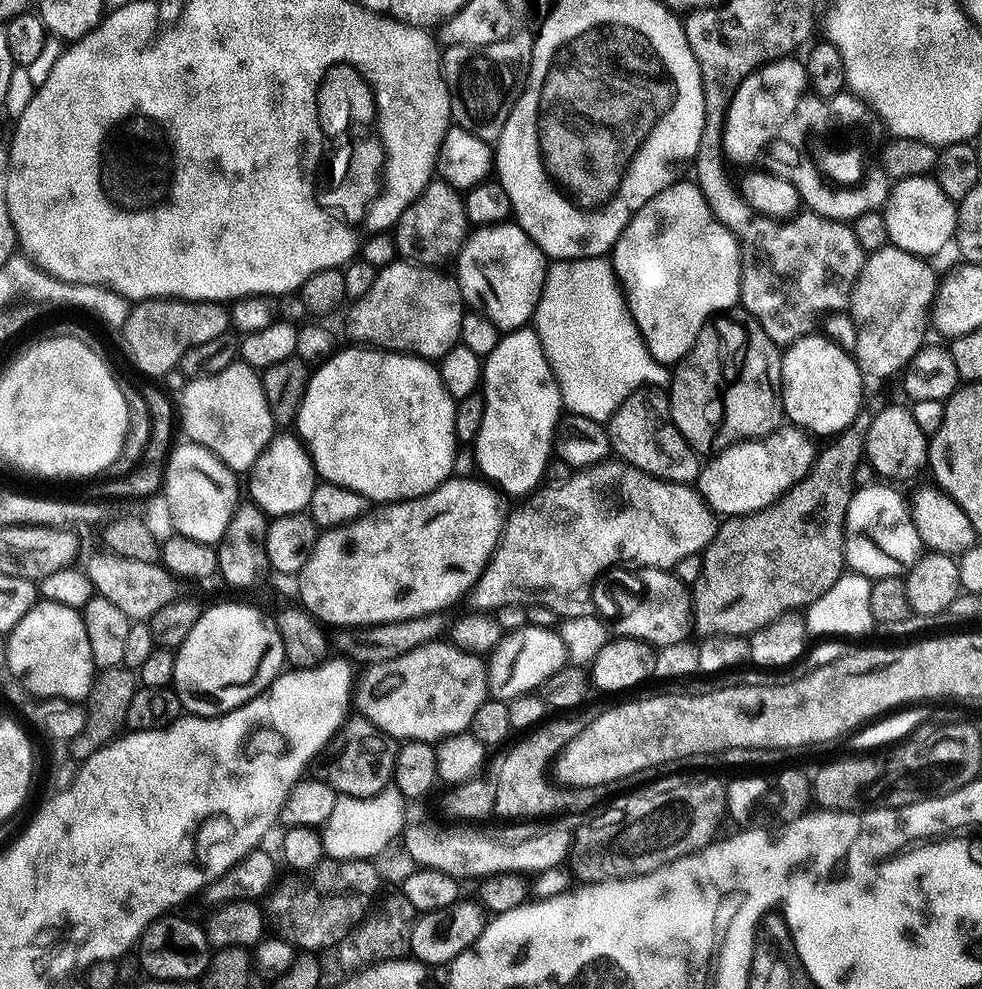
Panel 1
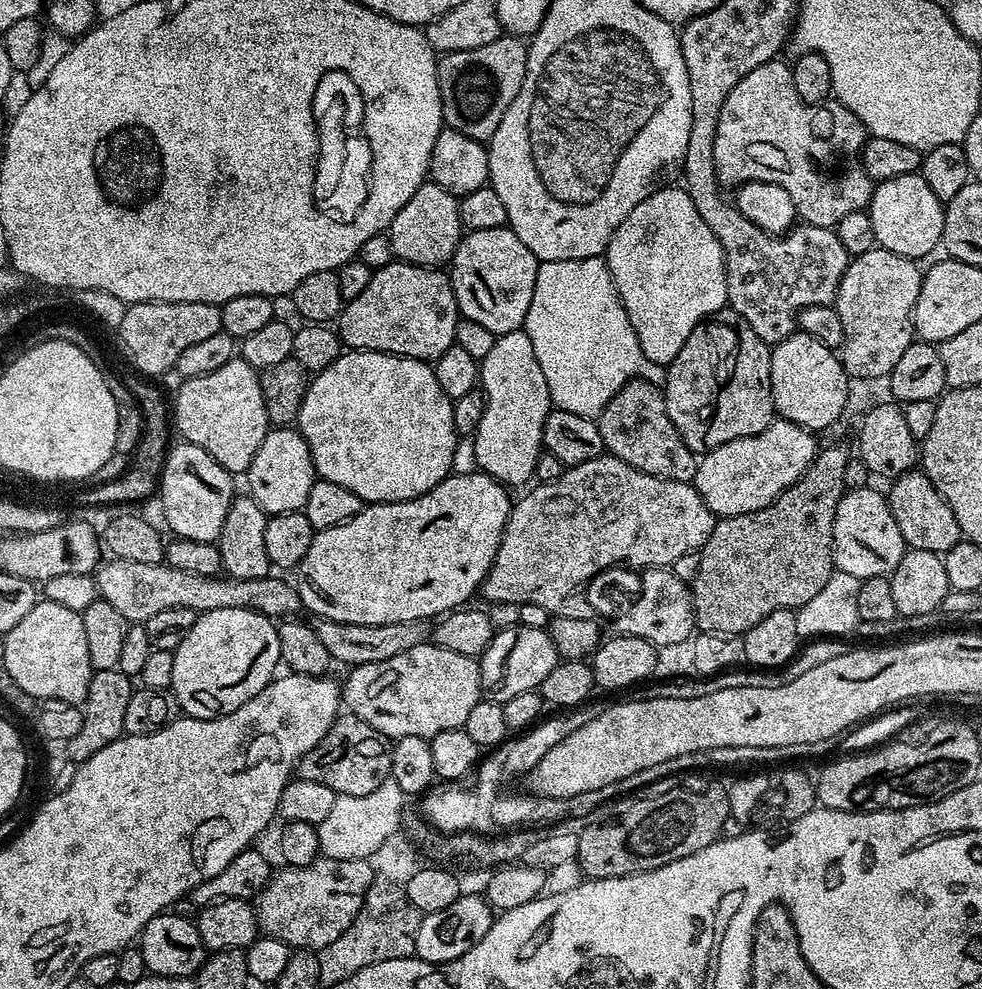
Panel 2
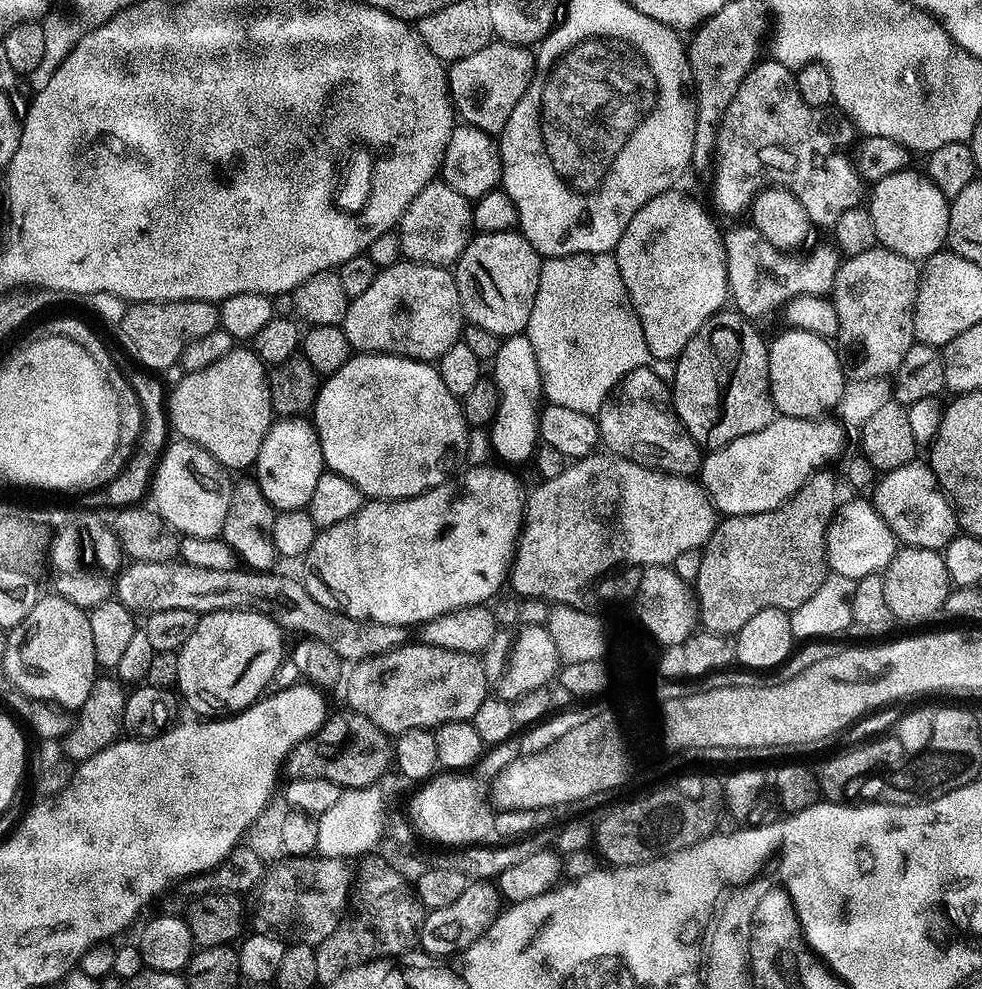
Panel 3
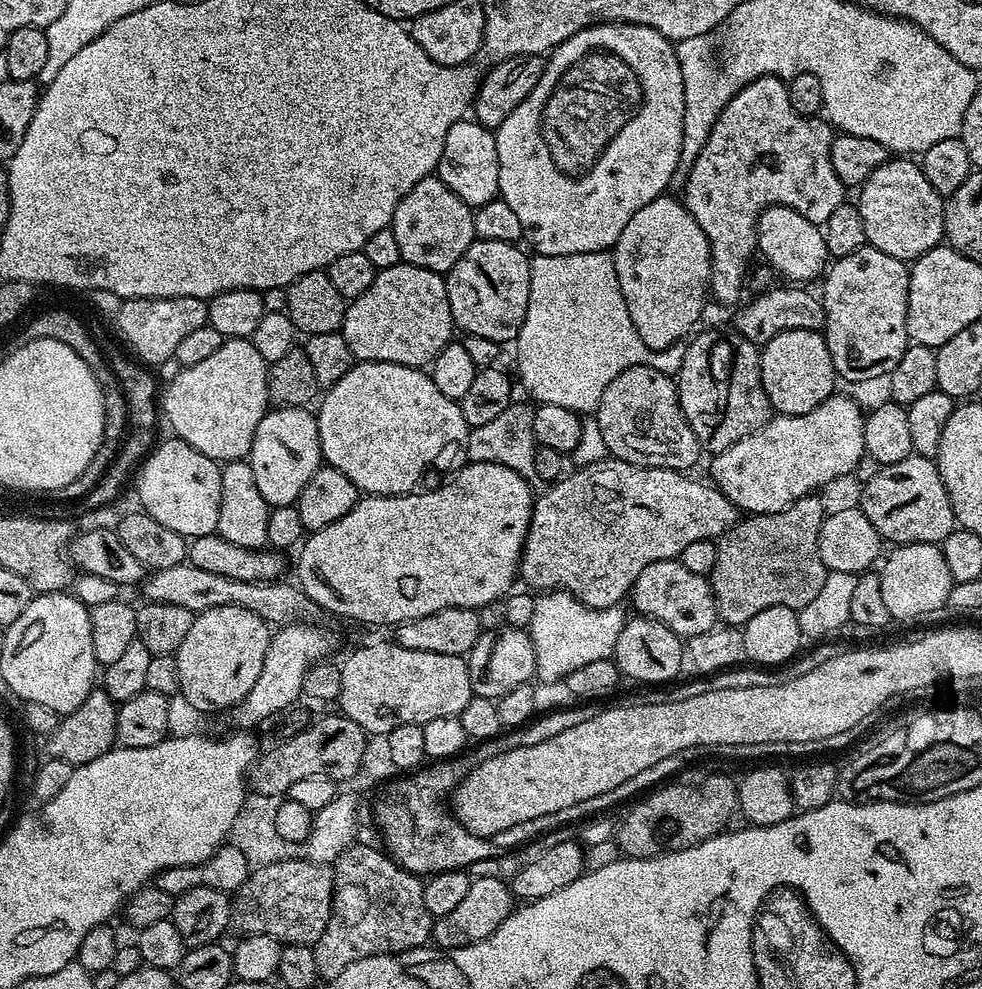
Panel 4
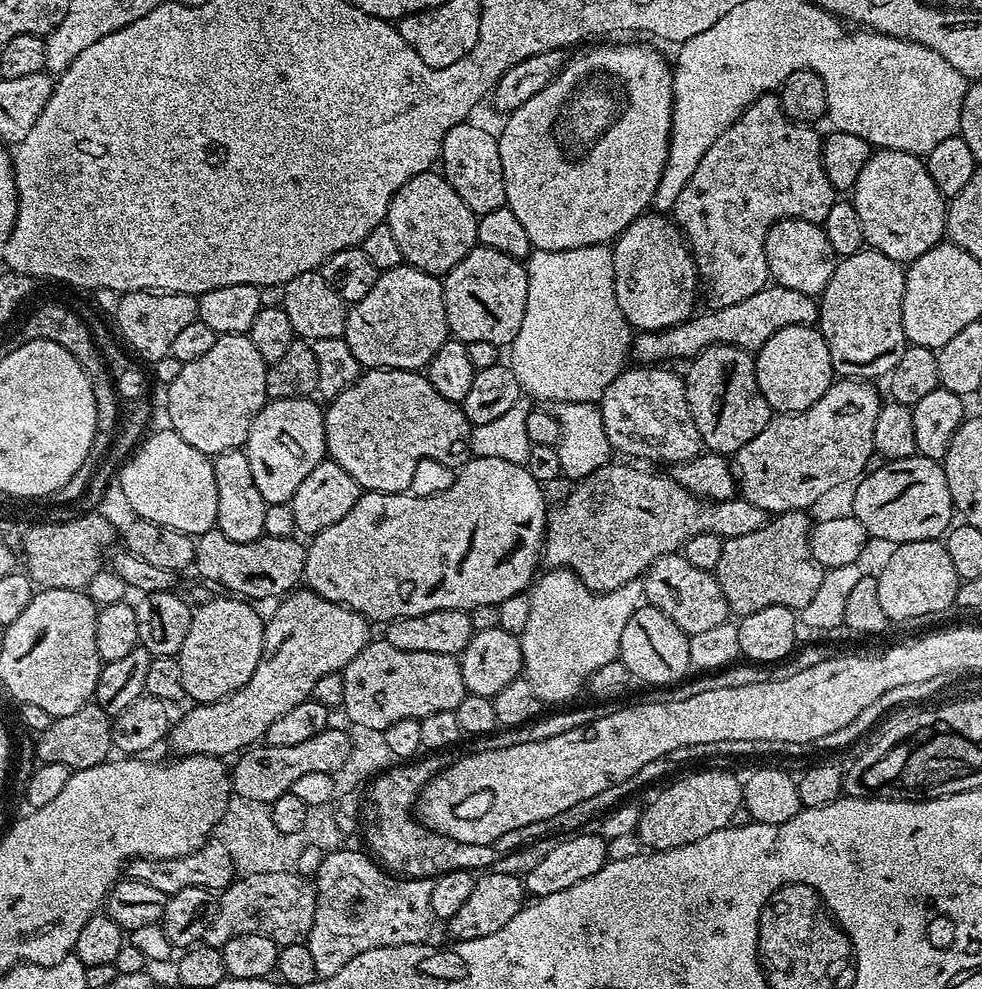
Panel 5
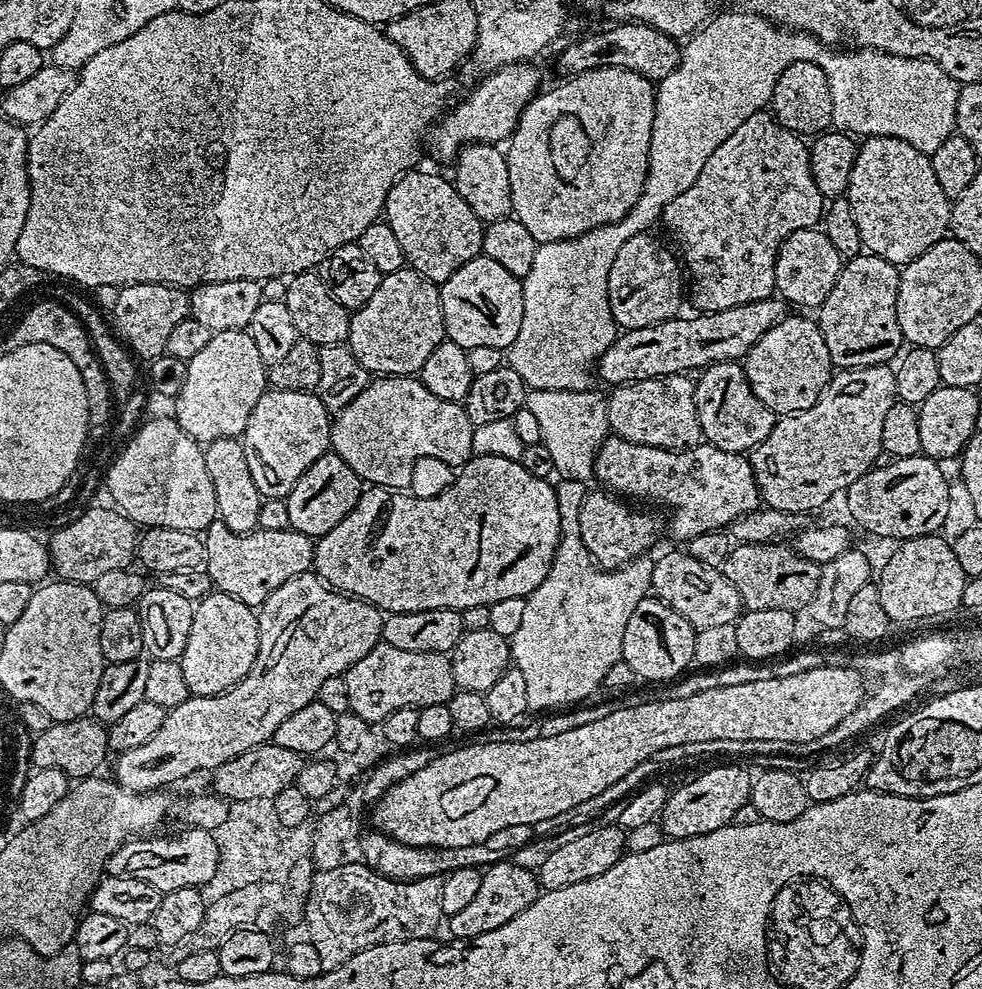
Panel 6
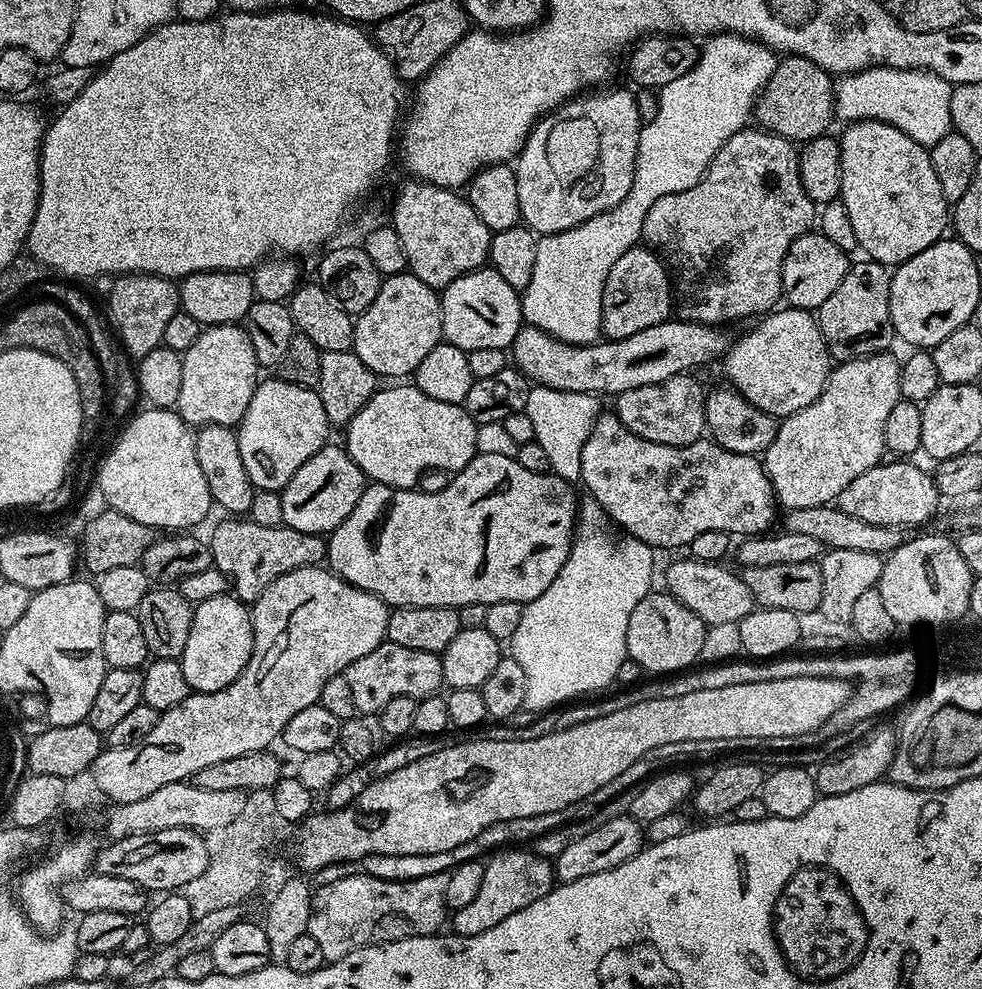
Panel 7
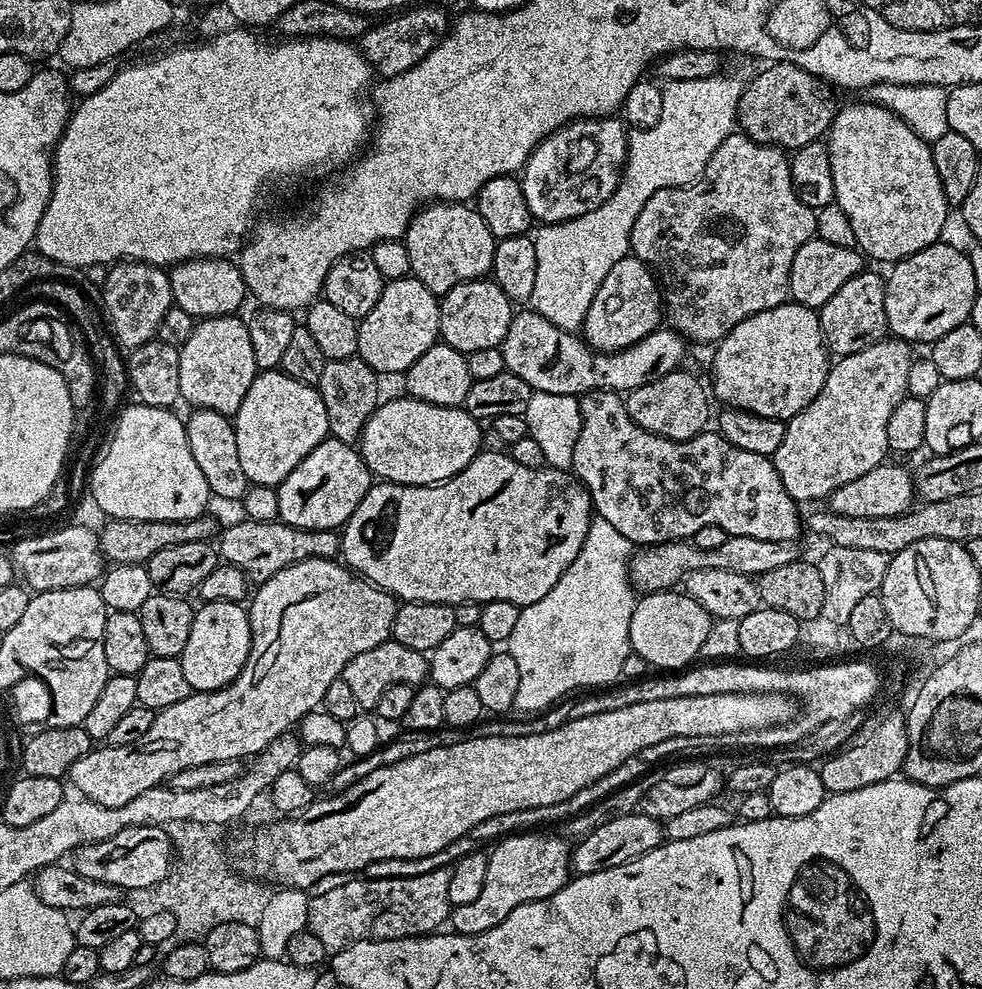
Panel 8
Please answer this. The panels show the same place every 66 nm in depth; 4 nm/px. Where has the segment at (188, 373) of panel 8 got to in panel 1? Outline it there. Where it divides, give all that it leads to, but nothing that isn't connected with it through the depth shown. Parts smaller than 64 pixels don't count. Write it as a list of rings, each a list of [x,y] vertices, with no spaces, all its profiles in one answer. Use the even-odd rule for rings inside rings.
[[[237,362],[226,366],[222,374],[187,381],[178,395],[178,424],[184,427],[191,443],[210,450],[232,472],[247,473],[274,435],[261,373],[249,364]]]

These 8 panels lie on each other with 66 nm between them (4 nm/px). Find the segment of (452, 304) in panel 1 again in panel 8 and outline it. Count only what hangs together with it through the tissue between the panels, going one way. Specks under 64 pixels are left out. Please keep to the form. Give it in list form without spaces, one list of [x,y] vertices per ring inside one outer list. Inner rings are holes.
[[[409,274],[397,280],[387,281],[382,290],[382,298],[378,298],[374,310],[370,310],[370,314],[362,317],[358,323],[360,359],[367,362],[377,374],[385,374],[384,372],[404,374],[410,366],[414,366],[414,362],[418,362],[418,358],[422,358],[422,354],[426,354],[426,350],[433,348],[440,340],[440,301],[430,289],[422,286],[420,280]]]

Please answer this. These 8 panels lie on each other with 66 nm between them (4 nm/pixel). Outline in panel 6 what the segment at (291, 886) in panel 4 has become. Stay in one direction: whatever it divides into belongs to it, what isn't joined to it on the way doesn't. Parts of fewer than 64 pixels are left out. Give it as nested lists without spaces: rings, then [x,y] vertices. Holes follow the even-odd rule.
[[[263,880],[262,882],[250,882],[250,886],[238,886],[238,890],[230,890],[230,894],[222,894],[215,897],[207,905],[201,925],[196,930],[187,934],[186,938],[179,939],[172,947],[161,947],[158,952],[158,960],[168,966],[174,966],[182,962],[190,954],[198,954],[202,950],[216,950],[238,930],[258,930],[271,933],[272,927],[280,920],[284,912],[284,900],[286,901],[286,888],[279,880]]]

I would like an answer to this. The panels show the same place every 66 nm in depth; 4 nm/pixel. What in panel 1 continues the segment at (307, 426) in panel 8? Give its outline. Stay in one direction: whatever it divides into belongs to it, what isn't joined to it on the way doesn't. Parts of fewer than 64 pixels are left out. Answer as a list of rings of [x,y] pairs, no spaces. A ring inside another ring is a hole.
[[[273,435],[272,440],[262,450],[262,454],[254,462],[254,466],[247,473],[246,492],[250,495],[251,503],[264,511],[264,515],[271,518],[282,514],[294,514],[305,511],[310,502],[310,494],[314,494],[318,483],[316,468],[312,464],[312,457],[295,435]]]

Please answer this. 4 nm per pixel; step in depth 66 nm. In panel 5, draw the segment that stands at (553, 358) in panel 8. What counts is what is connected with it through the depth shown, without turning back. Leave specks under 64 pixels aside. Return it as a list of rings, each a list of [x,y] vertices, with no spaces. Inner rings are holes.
[[[777,283],[758,290],[758,294],[750,294],[750,298],[745,298],[742,302],[734,302],[734,306],[707,311],[701,316],[693,315],[680,324],[657,332],[637,331],[630,349],[631,359],[644,366],[660,366],[665,362],[672,362],[668,360],[688,362],[699,352],[707,352],[717,346],[741,348],[755,354],[762,346],[766,346],[766,342],[770,342],[770,338],[774,338],[774,334],[778,334],[778,330],[786,330],[786,326],[812,326],[820,318],[817,297],[783,288]]]

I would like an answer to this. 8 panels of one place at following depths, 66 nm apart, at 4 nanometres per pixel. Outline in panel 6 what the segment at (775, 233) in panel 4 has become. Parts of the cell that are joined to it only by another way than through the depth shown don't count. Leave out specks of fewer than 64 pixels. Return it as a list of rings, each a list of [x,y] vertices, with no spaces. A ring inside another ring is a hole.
[[[819,227],[794,230],[794,234],[781,242],[776,255],[774,278],[779,299],[789,305],[797,304],[800,310],[819,309],[820,304],[826,302],[826,294],[834,290],[834,282],[838,282],[841,267],[842,258],[823,230]]]

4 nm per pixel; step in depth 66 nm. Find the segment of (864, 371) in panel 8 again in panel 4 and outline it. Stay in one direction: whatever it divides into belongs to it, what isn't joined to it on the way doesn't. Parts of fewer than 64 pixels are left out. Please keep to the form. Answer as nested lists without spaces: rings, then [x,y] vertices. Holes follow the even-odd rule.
[[[833,394],[818,405],[814,410],[797,416],[773,415],[752,435],[734,442],[726,450],[715,453],[712,460],[711,483],[720,489],[730,502],[744,514],[761,512],[777,512],[790,506],[798,498],[811,496],[817,490],[848,476],[865,459],[864,451],[864,417],[865,413],[848,396]]]

